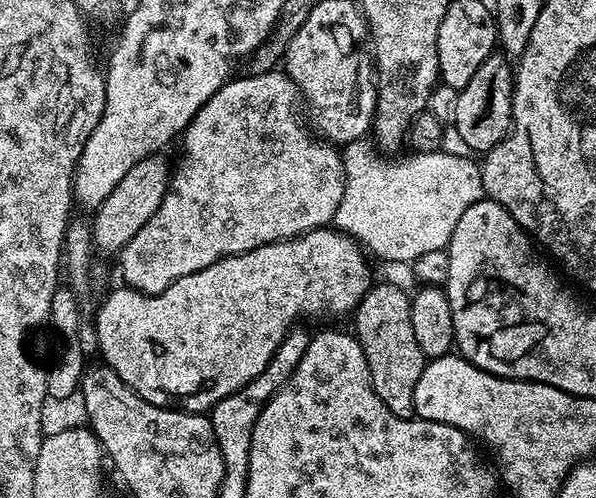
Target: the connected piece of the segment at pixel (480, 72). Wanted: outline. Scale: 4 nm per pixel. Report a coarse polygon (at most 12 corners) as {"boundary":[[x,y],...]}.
{"boundary":[[492,53],[458,91],[453,124],[473,153],[511,130],[515,76]]}

